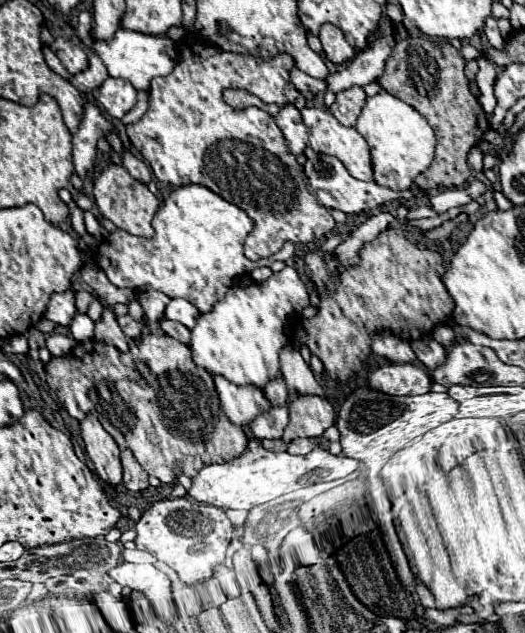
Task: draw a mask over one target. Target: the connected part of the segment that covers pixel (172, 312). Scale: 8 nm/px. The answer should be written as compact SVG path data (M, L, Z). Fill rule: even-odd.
M172 298L170 304L166 306L166 312L164 312L166 318L170 320L176 320L176 322L182 322L186 328L194 328L198 316L200 316L200 310L190 302L190 300L184 300L184 298Z

